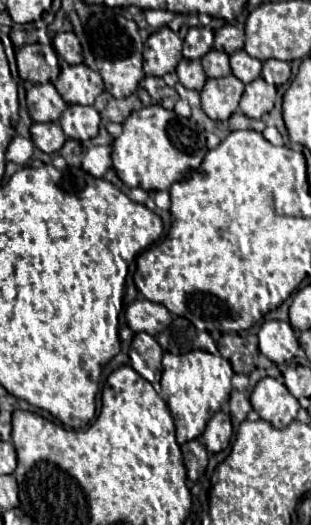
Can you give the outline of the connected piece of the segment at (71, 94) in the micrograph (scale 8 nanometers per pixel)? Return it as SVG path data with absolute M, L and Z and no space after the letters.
M64 64L53 83L65 103L93 105L95 97L103 93L103 79L97 71L81 65Z

